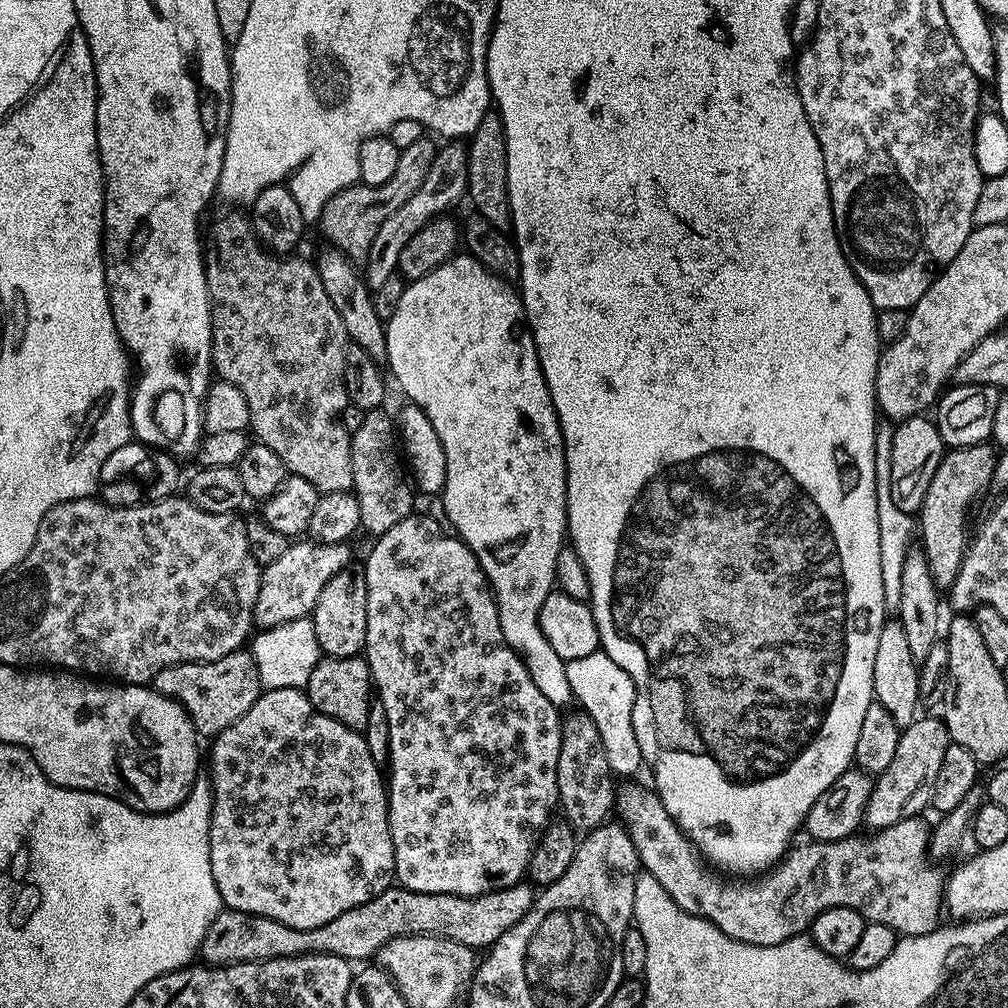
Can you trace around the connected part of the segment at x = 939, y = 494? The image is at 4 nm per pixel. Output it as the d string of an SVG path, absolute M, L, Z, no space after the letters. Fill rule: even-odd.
M977 442L945 451L927 477L928 493L920 504L920 530L924 534L922 547L928 553L928 565L937 589L948 590L957 583L960 565L966 555L964 523L968 520L968 507L972 499L990 484L997 464L997 449L989 444Z

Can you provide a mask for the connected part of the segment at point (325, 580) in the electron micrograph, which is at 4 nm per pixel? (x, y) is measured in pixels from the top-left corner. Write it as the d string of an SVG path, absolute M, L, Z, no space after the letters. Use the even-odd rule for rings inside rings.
M307 542L289 547L272 565L272 573L260 582L258 602L254 609L254 620L265 630L280 628L292 620L303 620L320 602L325 586L348 564L348 544L344 542Z

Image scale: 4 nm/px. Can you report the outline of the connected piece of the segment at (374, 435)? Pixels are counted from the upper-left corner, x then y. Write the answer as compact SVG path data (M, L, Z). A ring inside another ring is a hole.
M383 407L373 408L371 410L365 411L363 413L364 416L360 420L360 425L357 426L356 432L355 428L354 431L351 433L352 438L352 483L354 485L354 492L357 497L357 500L360 503L360 522L361 525L366 529L369 528L370 531L373 532L373 535L379 536L383 532L388 532L391 530L392 527L395 526L398 522L402 522L405 518L410 515L413 515L414 509L412 508L416 504L416 496L412 493L412 488L414 490L413 481L410 479L410 472L409 469L406 467L405 461L402 459L402 448L401 445L398 443L398 432L397 429L394 427L394 420L387 416L389 413L385 411Z

